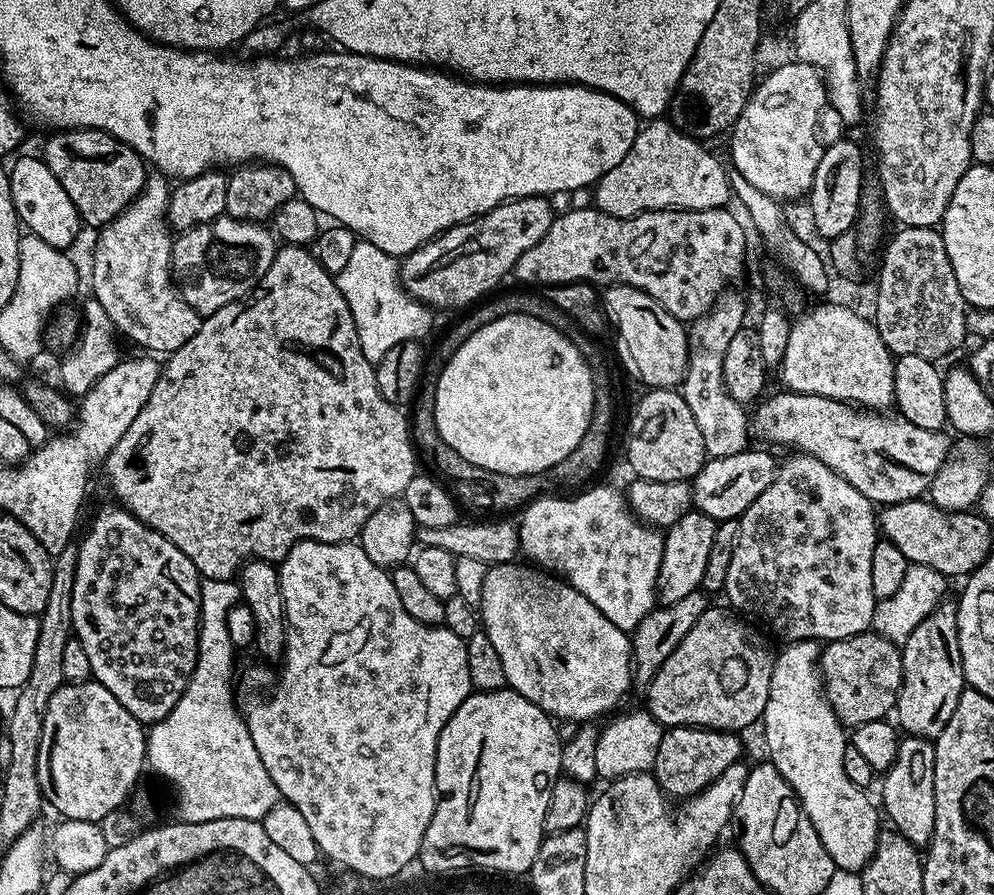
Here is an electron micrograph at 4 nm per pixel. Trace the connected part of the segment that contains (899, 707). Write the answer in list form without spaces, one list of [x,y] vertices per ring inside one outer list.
[[[941,602],[918,626],[914,626],[913,633],[902,643],[900,657],[904,684],[896,699],[895,719],[909,735],[938,737],[942,730],[946,730],[946,722],[950,722],[950,714],[954,714],[954,706],[958,706],[958,698],[966,687],[962,654],[958,646],[956,604]]]

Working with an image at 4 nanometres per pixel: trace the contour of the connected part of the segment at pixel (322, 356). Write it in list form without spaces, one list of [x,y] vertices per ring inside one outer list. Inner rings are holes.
[[[284,244],[277,247],[274,262],[270,262],[270,270],[266,270],[266,274],[260,280],[259,284],[252,289],[251,293],[242,300],[235,300],[226,306],[222,306],[222,310],[207,313],[200,321],[200,329],[198,334],[194,334],[194,338],[190,338],[190,342],[186,342],[186,346],[182,346],[176,352],[171,353],[167,357],[166,363],[163,365],[160,381],[154,386],[154,390],[150,394],[150,398],[146,402],[146,406],[142,406],[142,410],[138,410],[138,418],[134,418],[134,422],[130,422],[130,430],[126,430],[126,434],[122,434],[122,442],[118,442],[118,446],[114,446],[114,450],[110,450],[110,454],[103,461],[102,469],[108,475],[108,484],[112,487],[112,492],[117,496],[119,507],[125,508],[126,511],[132,512],[143,524],[149,524],[158,534],[162,534],[170,542],[174,542],[174,546],[178,546],[178,550],[182,550],[182,554],[186,554],[186,558],[190,558],[190,562],[194,562],[197,572],[205,580],[230,580],[239,573],[240,569],[250,560],[270,560],[279,562],[284,556],[298,543],[303,540],[317,540],[318,542],[326,542],[327,544],[343,544],[352,542],[361,535],[363,527],[366,526],[367,519],[379,507],[382,507],[389,500],[395,500],[403,497],[406,486],[410,486],[410,478],[414,478],[418,474],[418,453],[412,442],[412,434],[410,431],[410,420],[407,415],[404,416],[399,407],[391,404],[379,393],[378,382],[376,381],[376,370],[373,361],[366,358],[366,354],[362,354],[362,346],[358,342],[358,330],[354,322],[354,314],[350,314],[350,306],[346,302],[346,298],[336,285],[334,276],[325,270],[320,264],[317,257],[309,251],[307,247],[299,244]],[[280,380],[280,392],[276,388],[272,388],[267,392],[264,388],[248,388],[251,384],[276,384]]]

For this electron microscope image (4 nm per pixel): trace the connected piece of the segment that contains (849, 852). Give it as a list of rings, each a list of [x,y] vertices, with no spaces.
[[[793,640],[783,647],[774,656],[770,694],[762,717],[767,759],[800,799],[806,818],[818,830],[818,838],[822,838],[822,846],[826,846],[826,854],[830,854],[837,869],[859,873],[876,852],[876,840],[882,831],[881,813],[875,803],[868,801],[869,793],[846,778],[842,758],[850,740],[845,725],[824,697],[824,681],[820,678],[821,641]]]

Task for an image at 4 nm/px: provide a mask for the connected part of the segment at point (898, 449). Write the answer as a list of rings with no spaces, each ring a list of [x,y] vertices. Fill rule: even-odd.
[[[779,391],[773,396],[765,395],[755,405],[756,413],[750,416],[751,435],[818,458],[830,470],[842,474],[854,490],[866,494],[873,505],[901,504],[923,497],[953,451],[947,431],[922,430],[922,426],[914,426],[902,415],[861,410],[842,400],[815,394]]]

